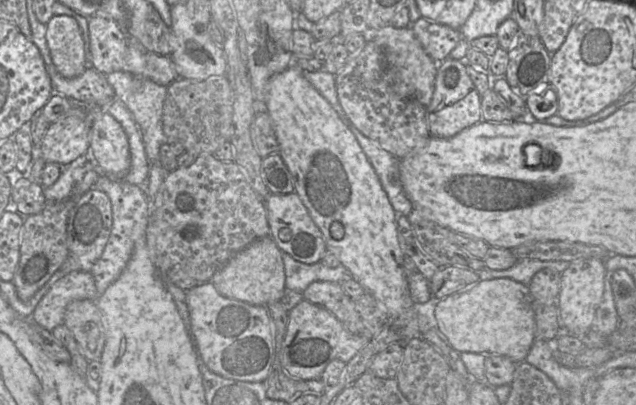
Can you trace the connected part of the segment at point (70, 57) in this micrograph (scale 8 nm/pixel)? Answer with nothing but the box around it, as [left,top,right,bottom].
[46,16,89,78]

